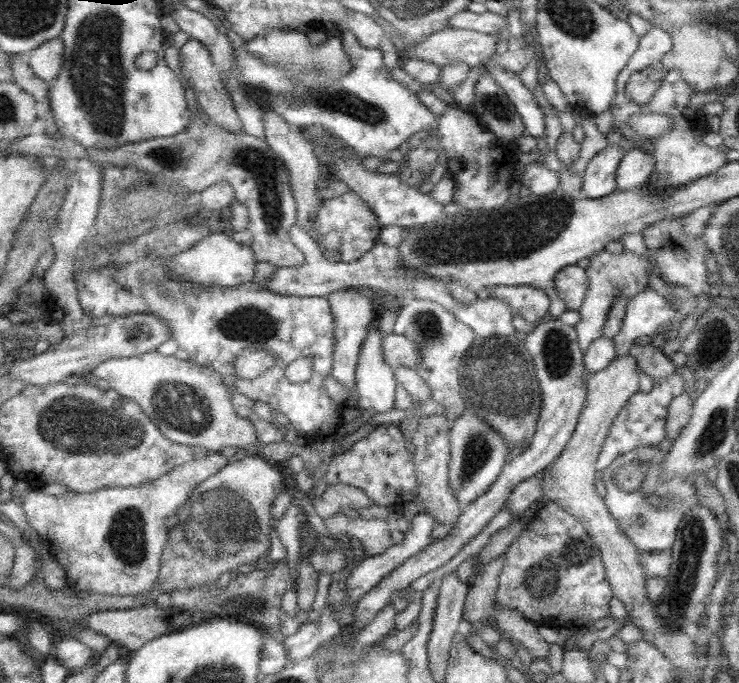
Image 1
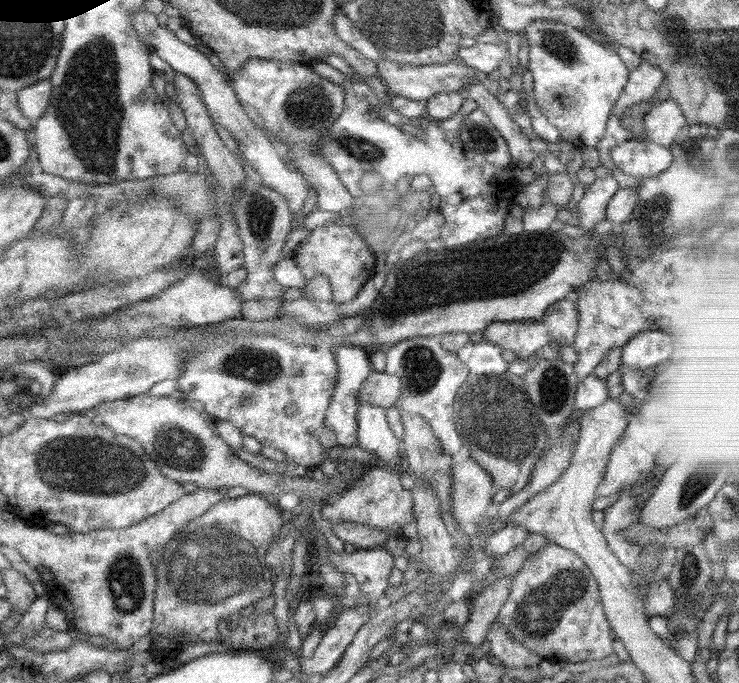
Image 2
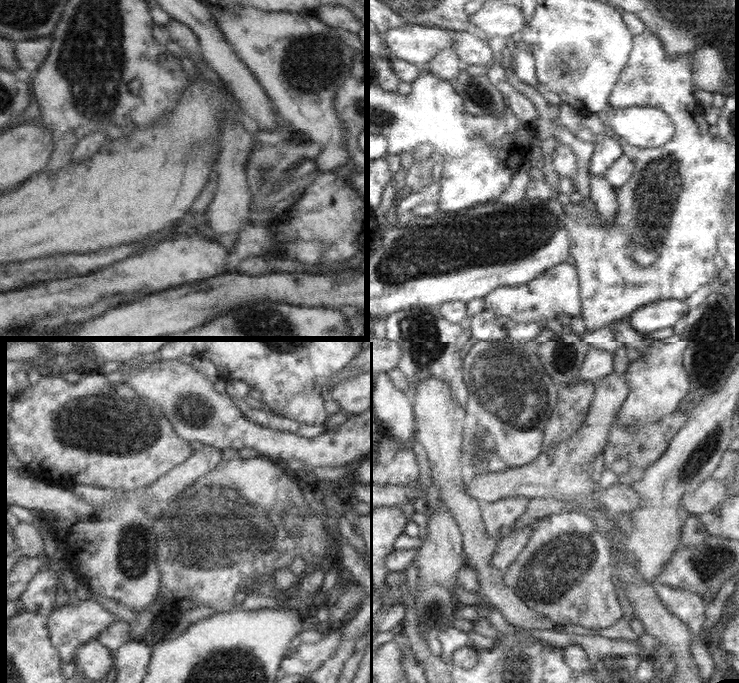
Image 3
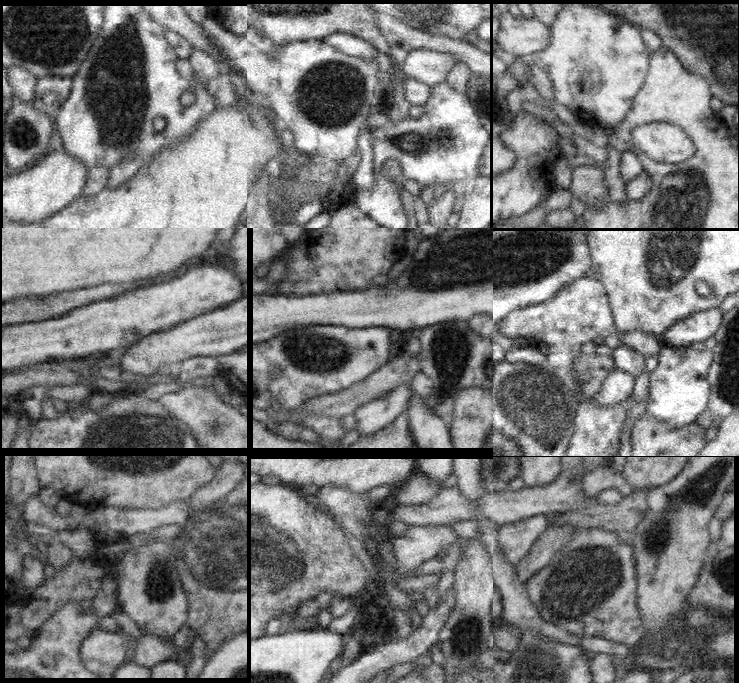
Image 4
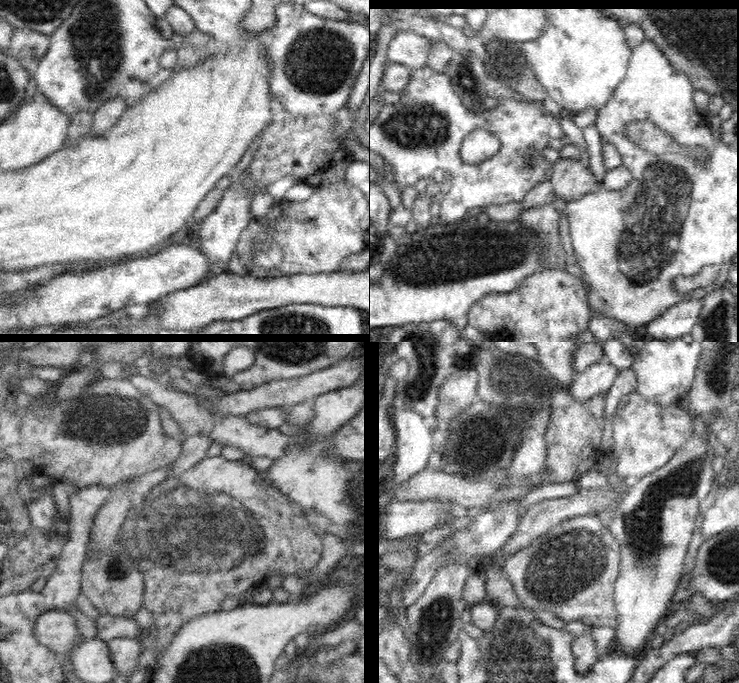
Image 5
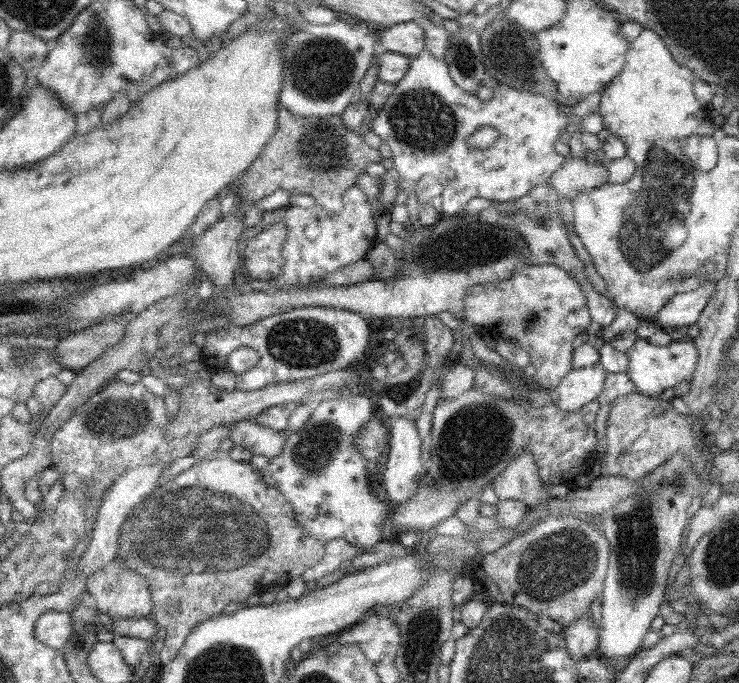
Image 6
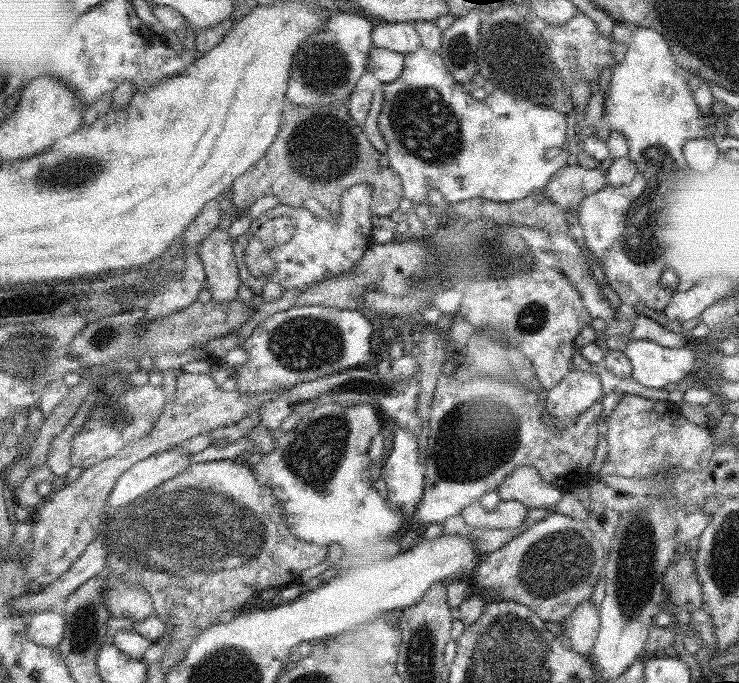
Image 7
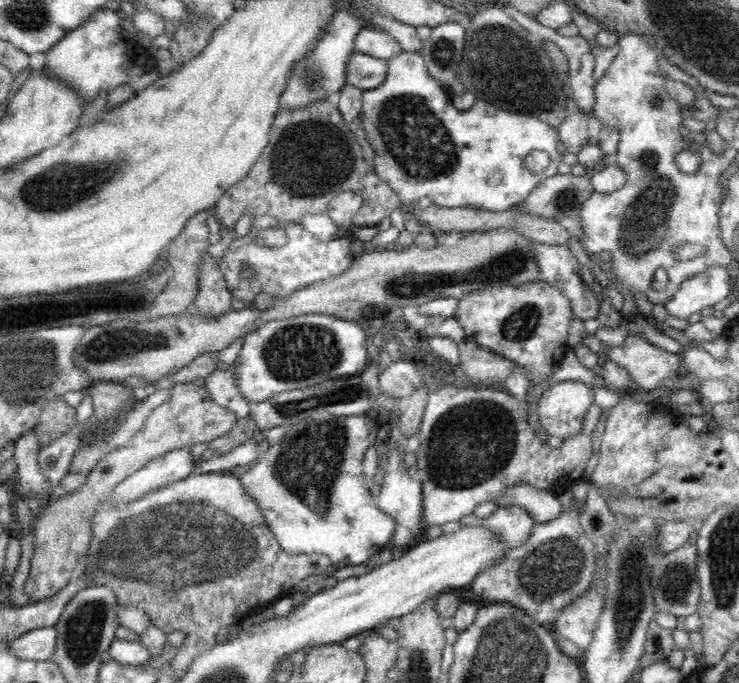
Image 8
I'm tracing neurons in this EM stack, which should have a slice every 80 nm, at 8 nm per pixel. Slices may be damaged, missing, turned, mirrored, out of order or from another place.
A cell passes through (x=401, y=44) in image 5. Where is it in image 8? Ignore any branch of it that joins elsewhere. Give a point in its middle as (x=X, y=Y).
(x=373, y=42)

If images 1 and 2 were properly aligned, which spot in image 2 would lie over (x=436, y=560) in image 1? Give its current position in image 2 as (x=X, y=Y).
(x=433, y=596)

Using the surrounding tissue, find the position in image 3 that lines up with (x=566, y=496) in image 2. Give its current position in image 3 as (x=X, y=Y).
(x=573, y=462)

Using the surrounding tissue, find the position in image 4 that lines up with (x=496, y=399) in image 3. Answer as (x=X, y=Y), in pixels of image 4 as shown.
(x=519, y=417)

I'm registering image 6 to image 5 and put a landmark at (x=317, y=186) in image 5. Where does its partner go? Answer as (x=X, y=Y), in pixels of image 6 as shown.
(x=318, y=194)

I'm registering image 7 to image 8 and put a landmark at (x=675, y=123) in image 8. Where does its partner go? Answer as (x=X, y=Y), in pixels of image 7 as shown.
(x=687, y=120)

